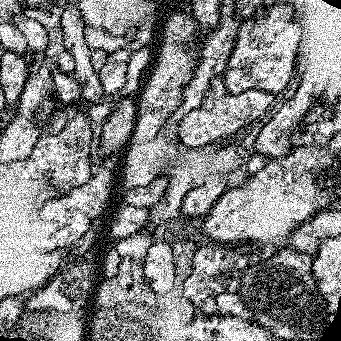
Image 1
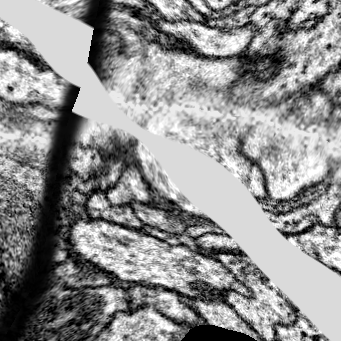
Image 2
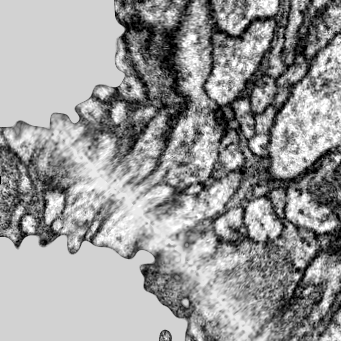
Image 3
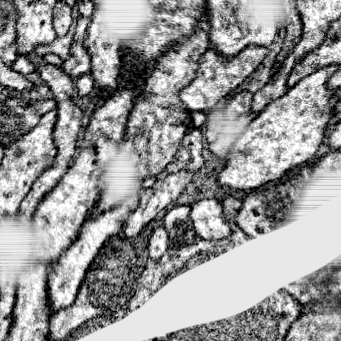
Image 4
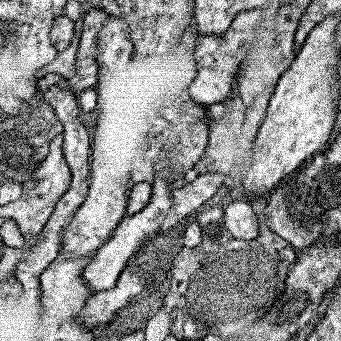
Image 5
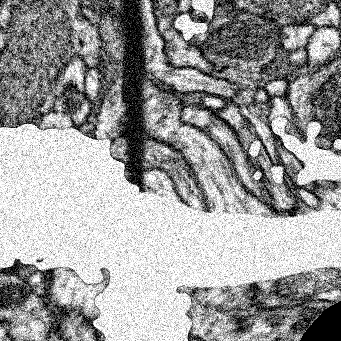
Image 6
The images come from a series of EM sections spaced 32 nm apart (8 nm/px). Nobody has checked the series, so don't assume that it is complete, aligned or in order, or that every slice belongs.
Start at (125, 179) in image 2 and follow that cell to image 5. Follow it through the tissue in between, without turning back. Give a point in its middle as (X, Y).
(238, 110)

